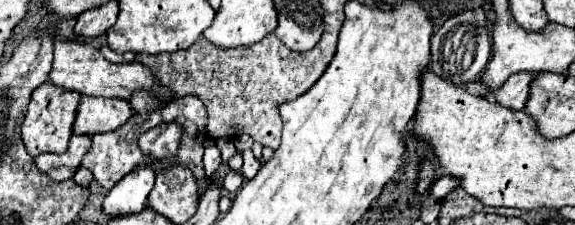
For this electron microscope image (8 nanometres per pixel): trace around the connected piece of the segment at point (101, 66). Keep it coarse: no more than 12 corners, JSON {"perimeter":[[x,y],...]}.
{"perimeter":[[54,38],[50,82],[128,100],[158,90],[138,62],[112,64],[90,44]]}

